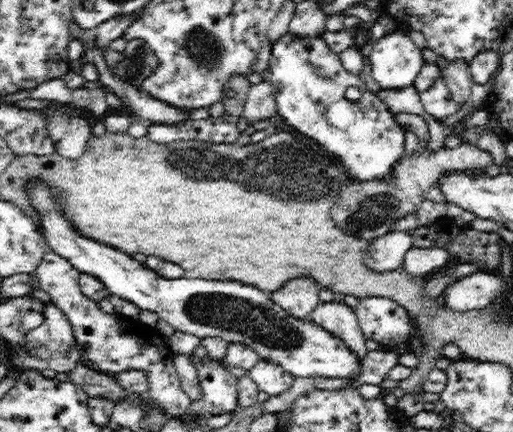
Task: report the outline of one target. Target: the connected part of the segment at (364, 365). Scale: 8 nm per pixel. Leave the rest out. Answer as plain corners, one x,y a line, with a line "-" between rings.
396,349
368,350
367,354
360,359
361,374
357,375
355,382
343,386
358,389
362,384
378,385
387,378
389,370
399,365
401,352

